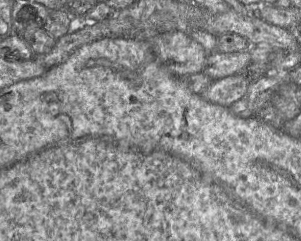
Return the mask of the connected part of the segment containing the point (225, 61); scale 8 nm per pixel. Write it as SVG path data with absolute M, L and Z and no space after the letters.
M249 50L235 53L214 51L208 55L203 73L216 81L241 73L250 63L251 54Z

